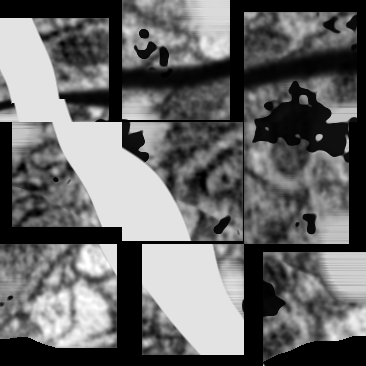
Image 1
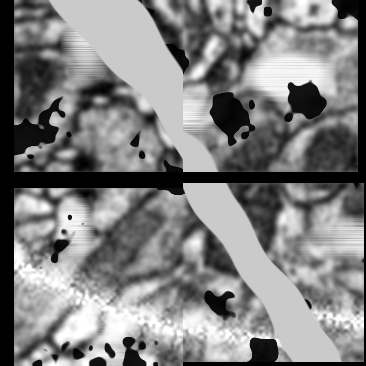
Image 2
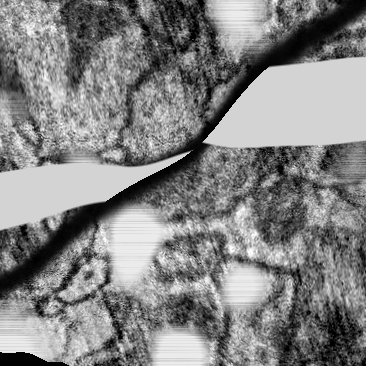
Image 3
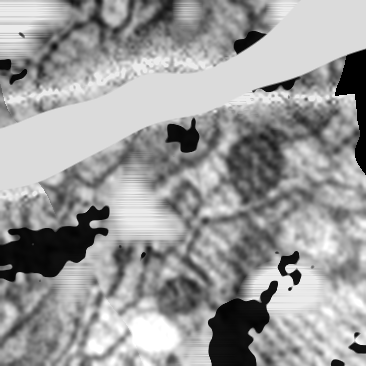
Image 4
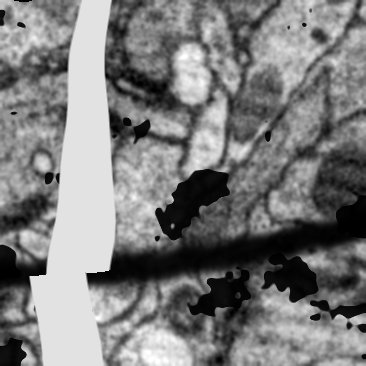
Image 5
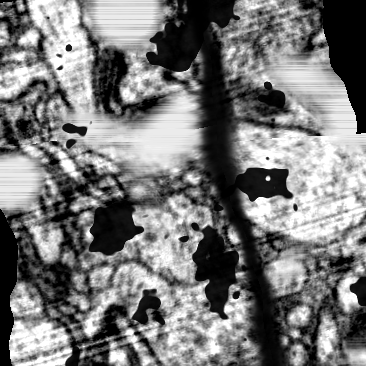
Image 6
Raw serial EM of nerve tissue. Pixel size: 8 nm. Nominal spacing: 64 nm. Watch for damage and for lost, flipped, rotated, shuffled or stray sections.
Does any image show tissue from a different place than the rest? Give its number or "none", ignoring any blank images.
6

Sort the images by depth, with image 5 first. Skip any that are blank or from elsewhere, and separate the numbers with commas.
5, 4, 1, 3, 2

